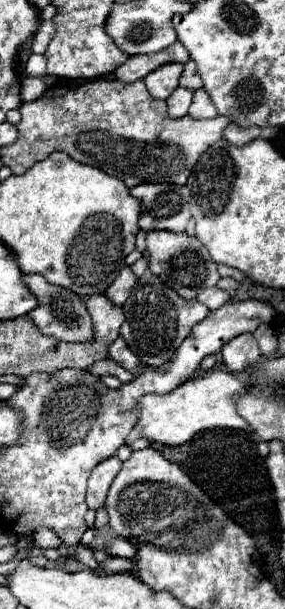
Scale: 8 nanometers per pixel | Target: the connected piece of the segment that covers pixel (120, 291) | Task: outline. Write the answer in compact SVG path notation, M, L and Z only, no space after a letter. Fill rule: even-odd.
M124 267L124 269L120 271L120 275L116 277L116 281L110 285L110 289L106 291L106 295L108 295L116 305L122 305L122 303L128 299L128 295L130 295L134 283L136 283L134 273L130 271L130 267Z

